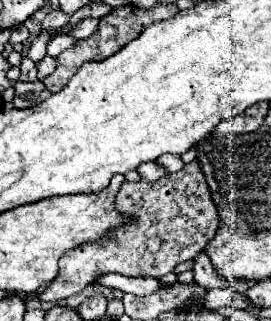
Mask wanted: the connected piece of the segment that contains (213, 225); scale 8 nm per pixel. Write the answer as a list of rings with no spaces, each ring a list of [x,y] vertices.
[[[198,161],[188,163],[182,171],[166,175],[164,179],[158,181],[140,181],[140,183],[130,183],[126,181],[118,195],[116,195],[116,211],[126,217],[126,221],[120,227],[110,229],[104,239],[98,241],[88,241],[82,243],[80,247],[66,251],[60,257],[60,271],[58,277],[38,295],[40,301],[58,301],[66,299],[70,295],[80,293],[88,283],[96,281],[104,273],[120,273],[126,277],[164,277],[166,273],[172,273],[178,263],[184,263],[188,259],[194,259],[198,253],[204,251],[208,245],[208,239],[214,239],[218,231],[218,209],[210,197],[210,189],[204,177],[204,171],[200,169]]]

